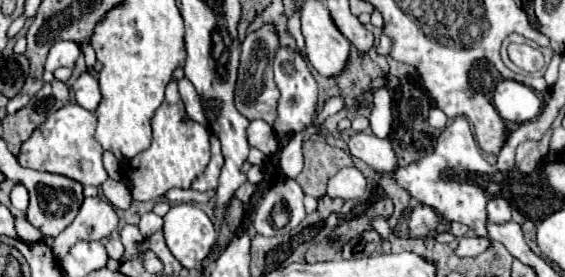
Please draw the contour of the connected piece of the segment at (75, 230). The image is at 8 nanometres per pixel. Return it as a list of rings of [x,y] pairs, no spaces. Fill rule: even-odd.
[[[86,198],[76,220],[54,238],[54,254],[58,260],[66,256],[70,244],[78,240],[102,240],[110,236],[118,226],[118,214],[114,206],[102,198]]]

